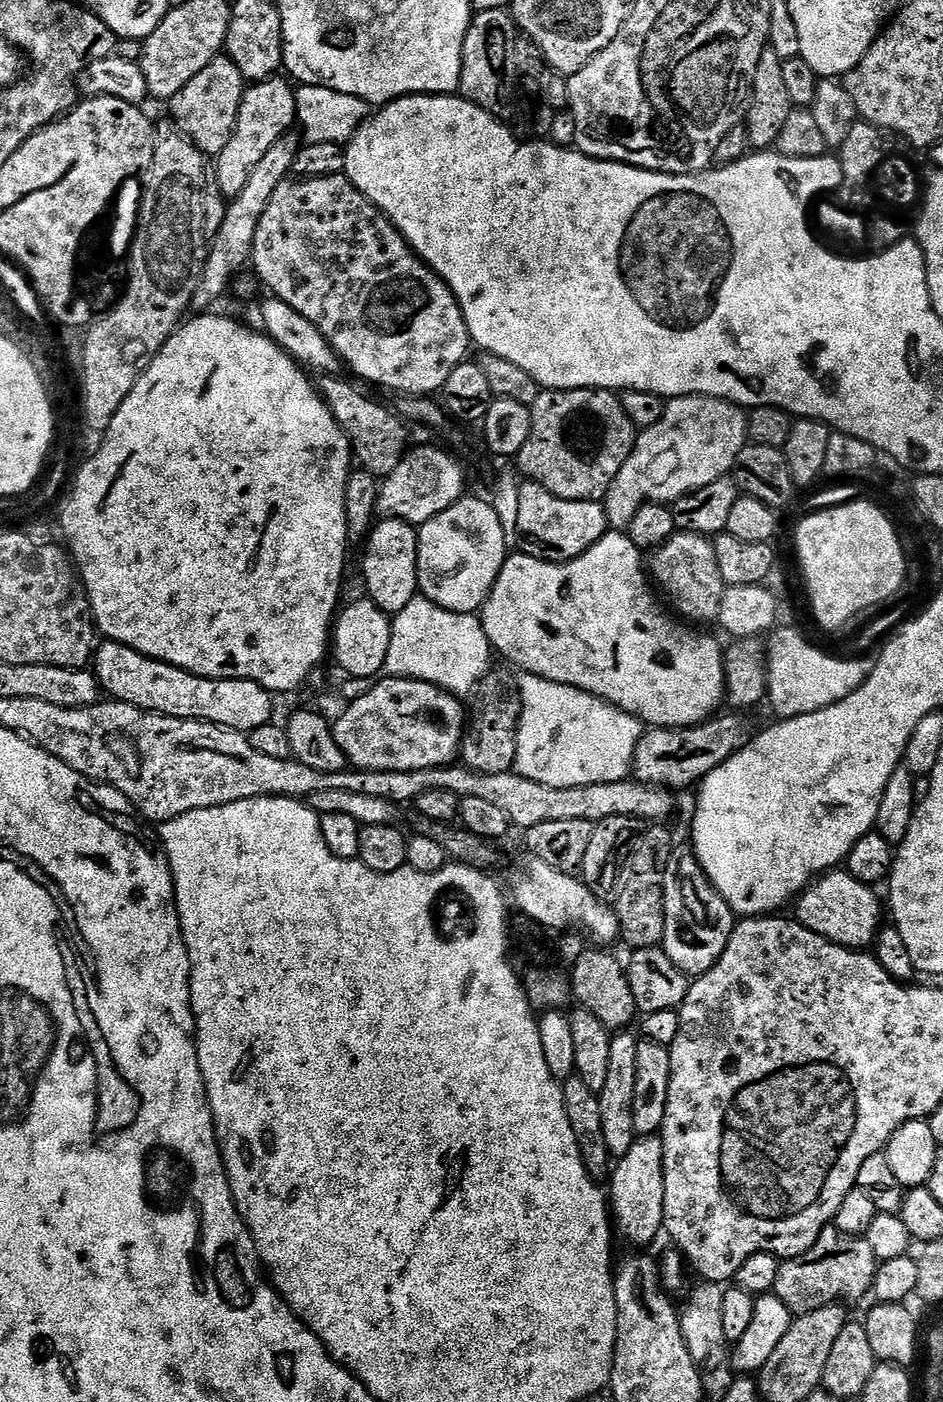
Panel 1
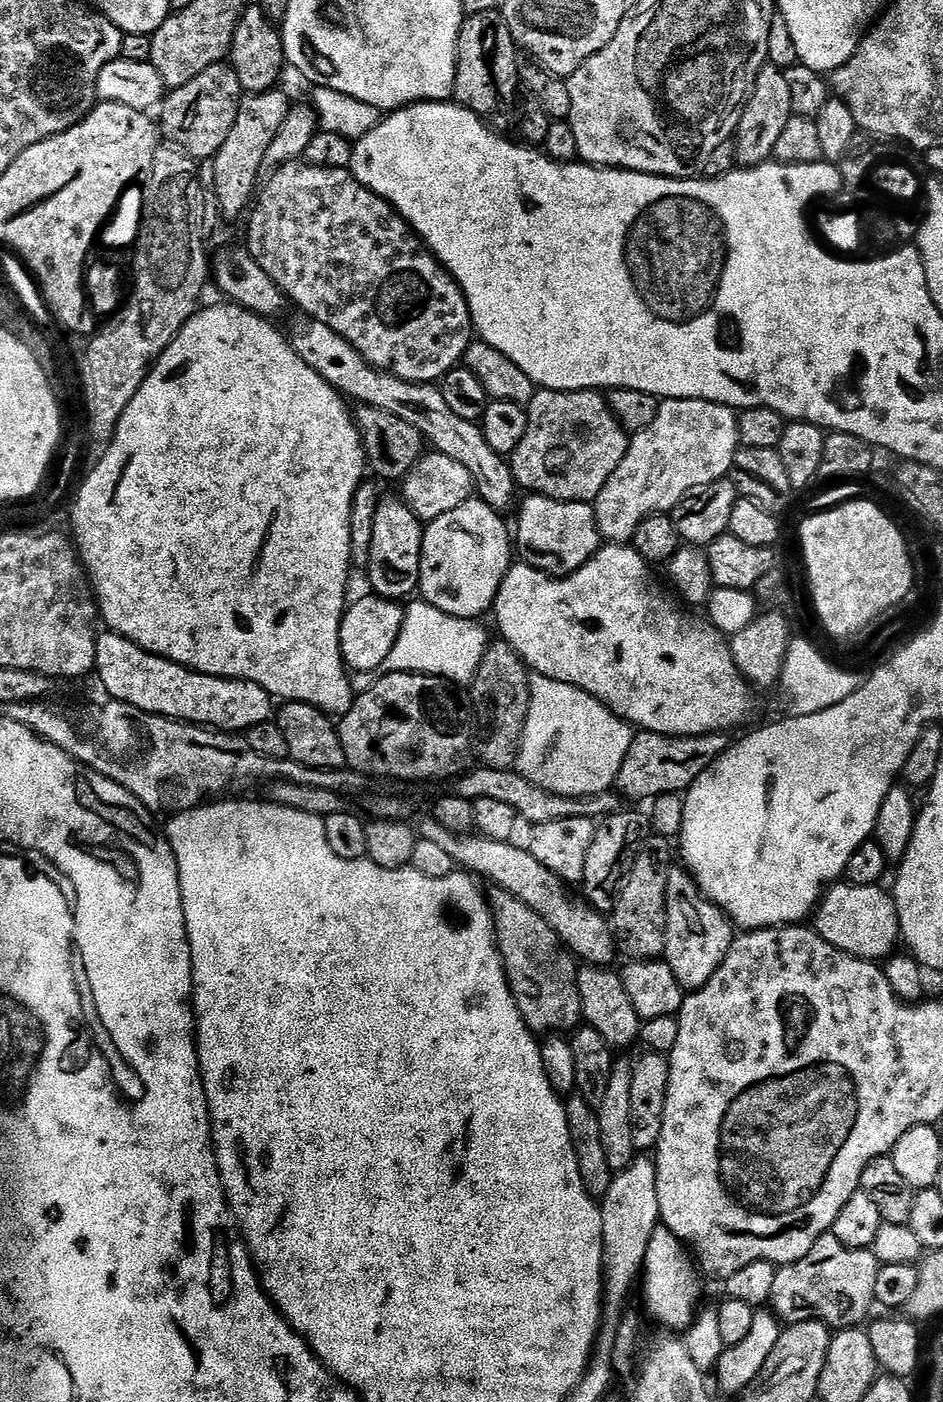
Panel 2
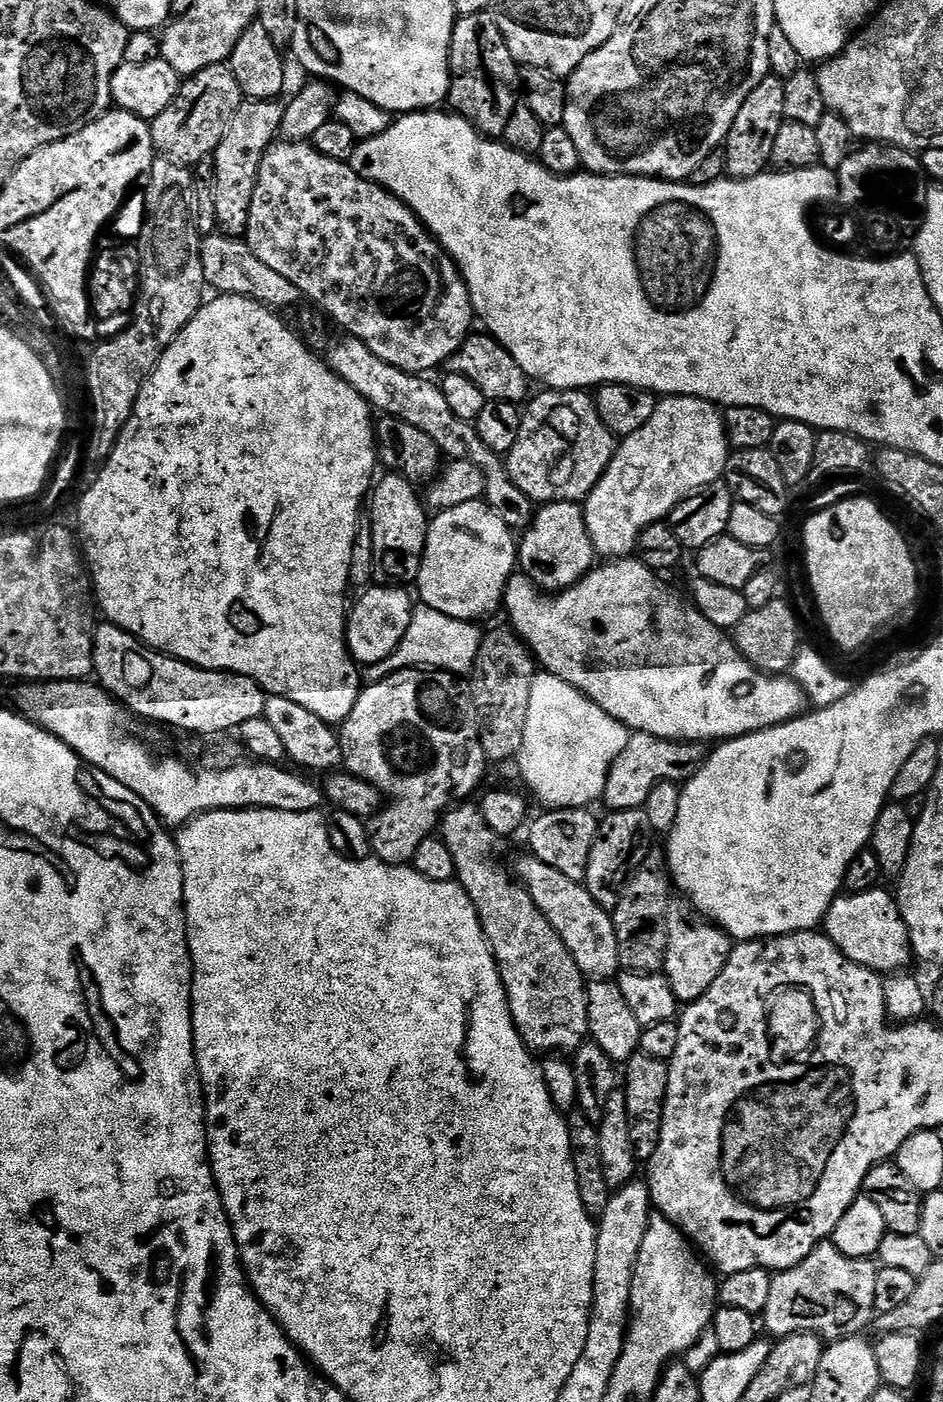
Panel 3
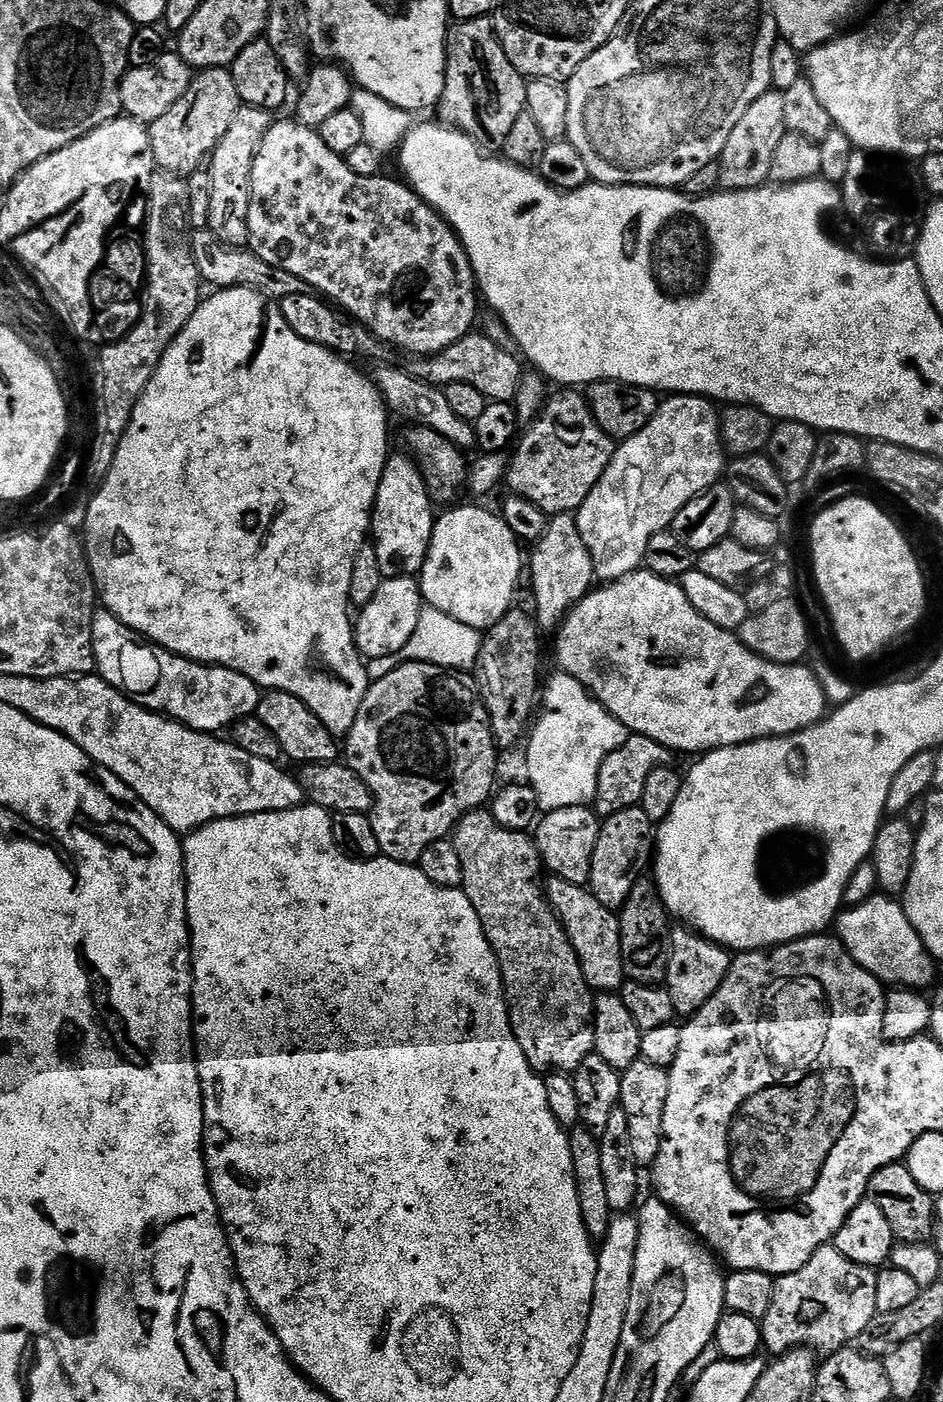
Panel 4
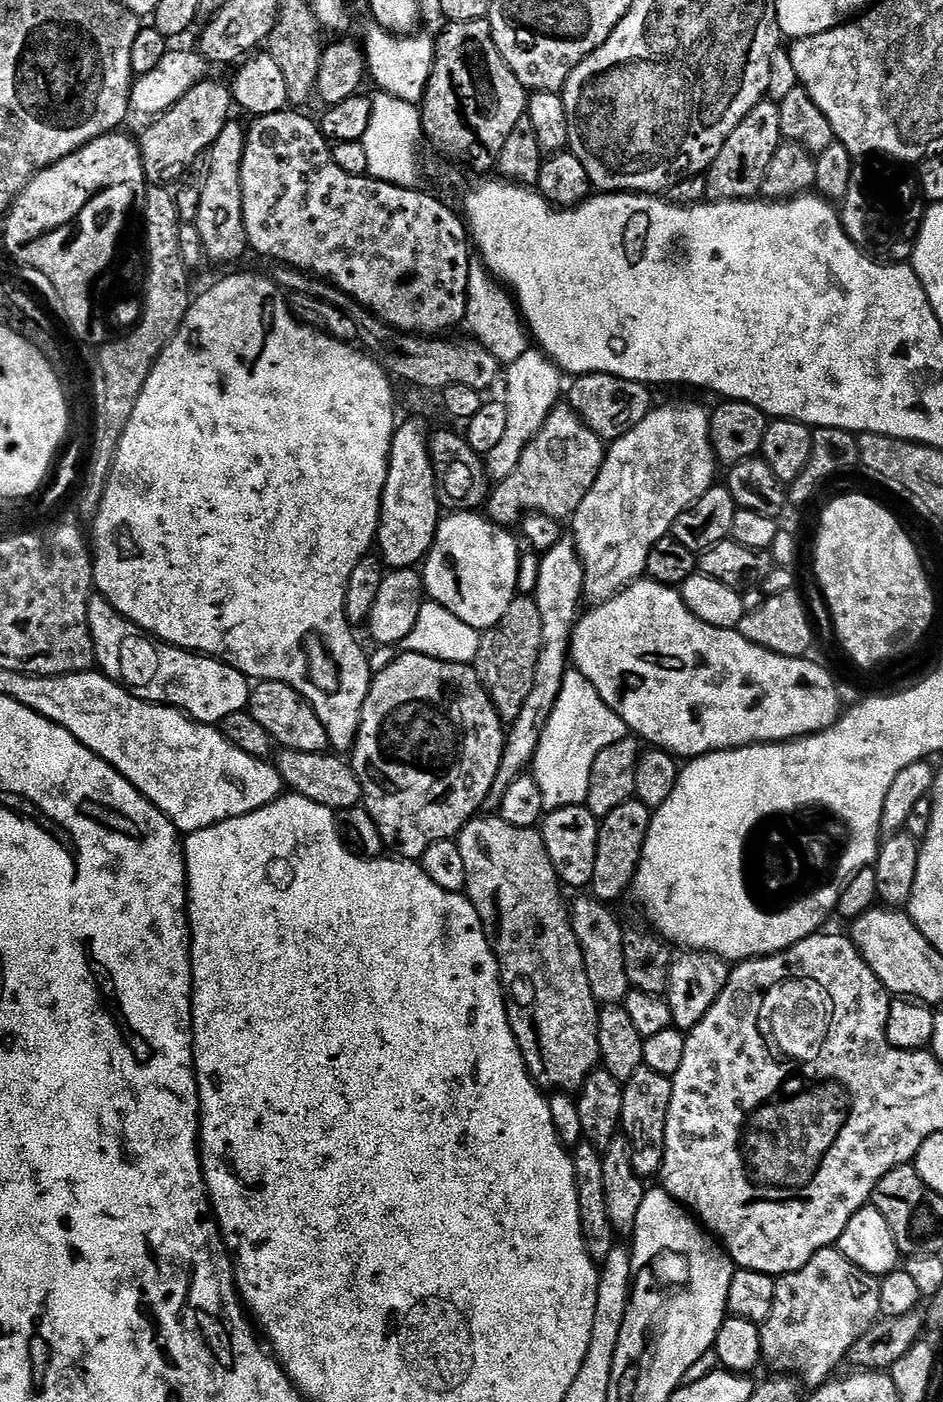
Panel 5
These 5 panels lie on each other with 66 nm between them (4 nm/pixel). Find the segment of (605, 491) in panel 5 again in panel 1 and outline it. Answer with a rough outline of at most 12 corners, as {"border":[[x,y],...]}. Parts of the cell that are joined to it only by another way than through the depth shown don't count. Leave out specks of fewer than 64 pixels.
{"border":[[677,396],[602,497],[609,529],[729,475],[737,405]]}

